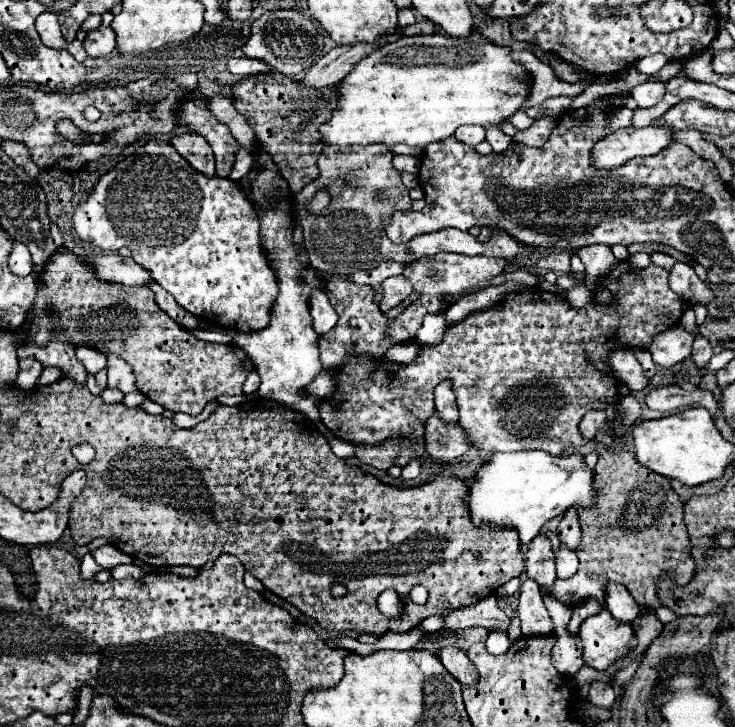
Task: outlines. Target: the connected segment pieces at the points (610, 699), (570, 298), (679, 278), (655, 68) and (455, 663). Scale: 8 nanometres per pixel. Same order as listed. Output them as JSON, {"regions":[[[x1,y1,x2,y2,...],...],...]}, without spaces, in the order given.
{"regions":[[[592,681,590,683,590,693,586,697,592,705,602,707,602,709,610,709,616,701,616,691,610,683,602,683,602,681]],[[582,283,580,287,574,287,574,289,568,289,568,295,566,295,566,301,570,303,570,307,574,309,584,309,586,305,590,305,594,299,594,295,590,293,590,289]],[[676,263,670,269,670,277,668,277,670,289,688,305,688,307,696,307,696,305,708,305,714,301,714,291,710,289,710,285,706,281,702,281,692,265,688,263]],[[650,55,650,57,644,57,642,61,636,61,634,67,640,71,640,73,646,73,646,75,656,75,664,65,668,63,668,59,664,55]],[[448,645,448,647,440,649,438,657,456,681,460,681,462,685,470,685,470,687,478,685,478,671,460,645]]]}

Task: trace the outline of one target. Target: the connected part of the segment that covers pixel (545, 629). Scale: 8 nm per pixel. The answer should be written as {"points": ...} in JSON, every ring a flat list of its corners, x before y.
{"points":[[526,579,520,587,520,599,518,599,518,617,522,635,550,635,552,633,552,619,542,603,540,587,536,581]]}

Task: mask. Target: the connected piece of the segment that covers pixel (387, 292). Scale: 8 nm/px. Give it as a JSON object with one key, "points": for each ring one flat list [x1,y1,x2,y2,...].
{"points":[[402,275,388,277,382,283,382,289,384,289,384,295,382,295,382,301,380,301,380,309,392,309,392,307,400,305,402,299,406,299,412,291,410,283]]}

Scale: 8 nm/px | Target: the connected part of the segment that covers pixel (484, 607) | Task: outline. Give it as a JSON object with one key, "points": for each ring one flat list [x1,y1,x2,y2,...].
{"points":[[490,595,474,605,452,609,446,613,440,613,448,629,468,629,468,627,484,627,484,629,500,629,508,631,510,619,508,615,498,607,496,595]]}

